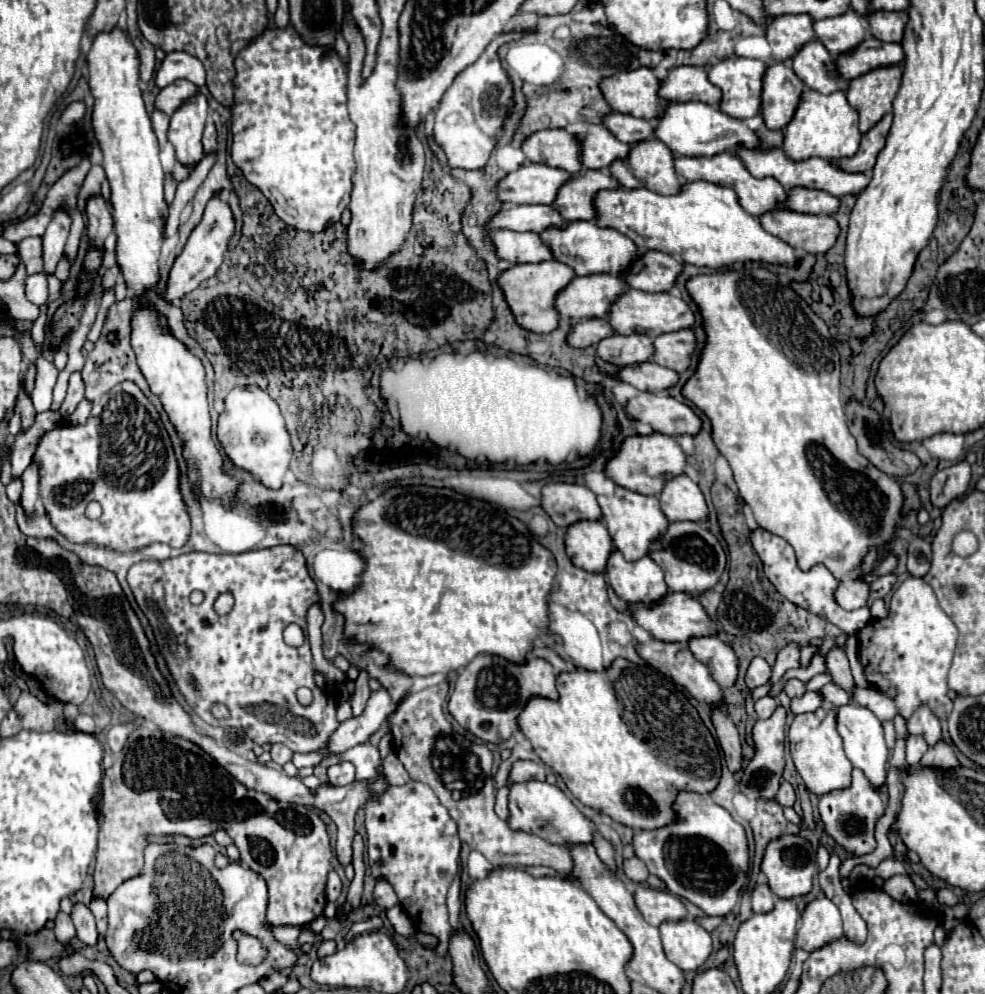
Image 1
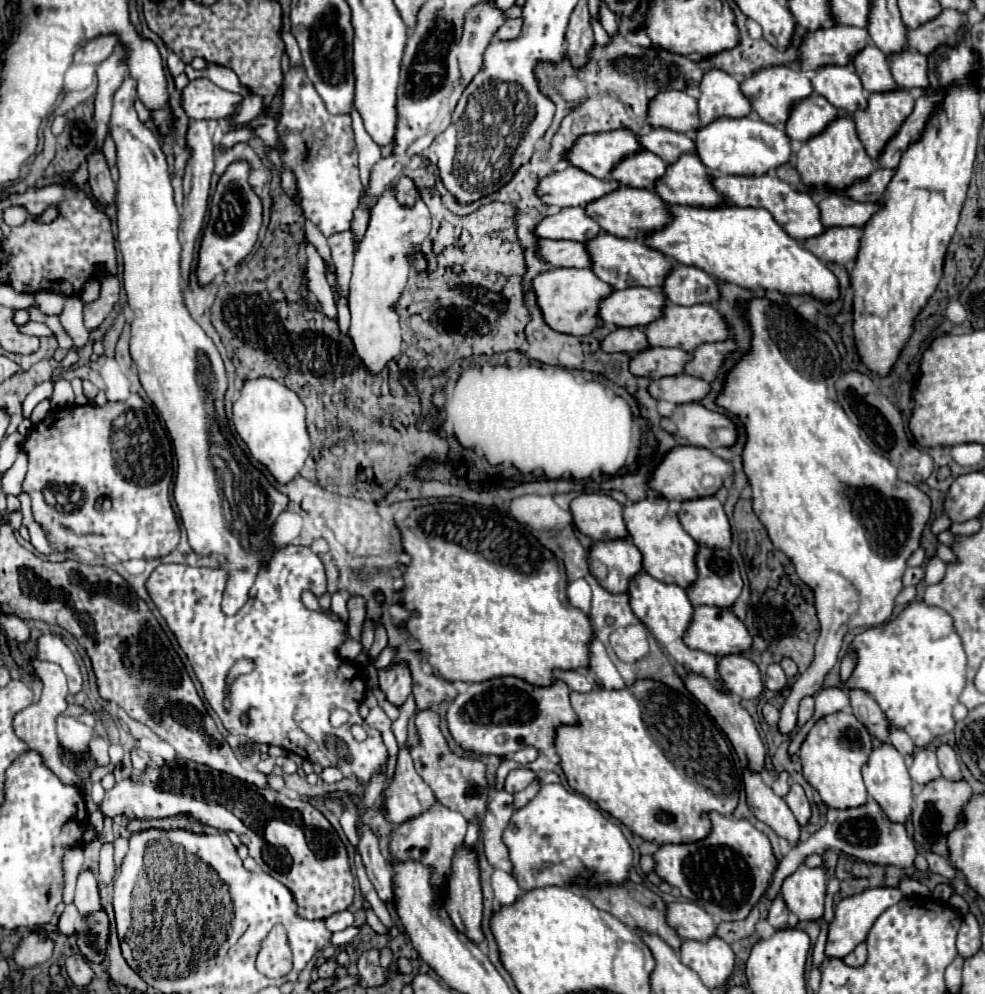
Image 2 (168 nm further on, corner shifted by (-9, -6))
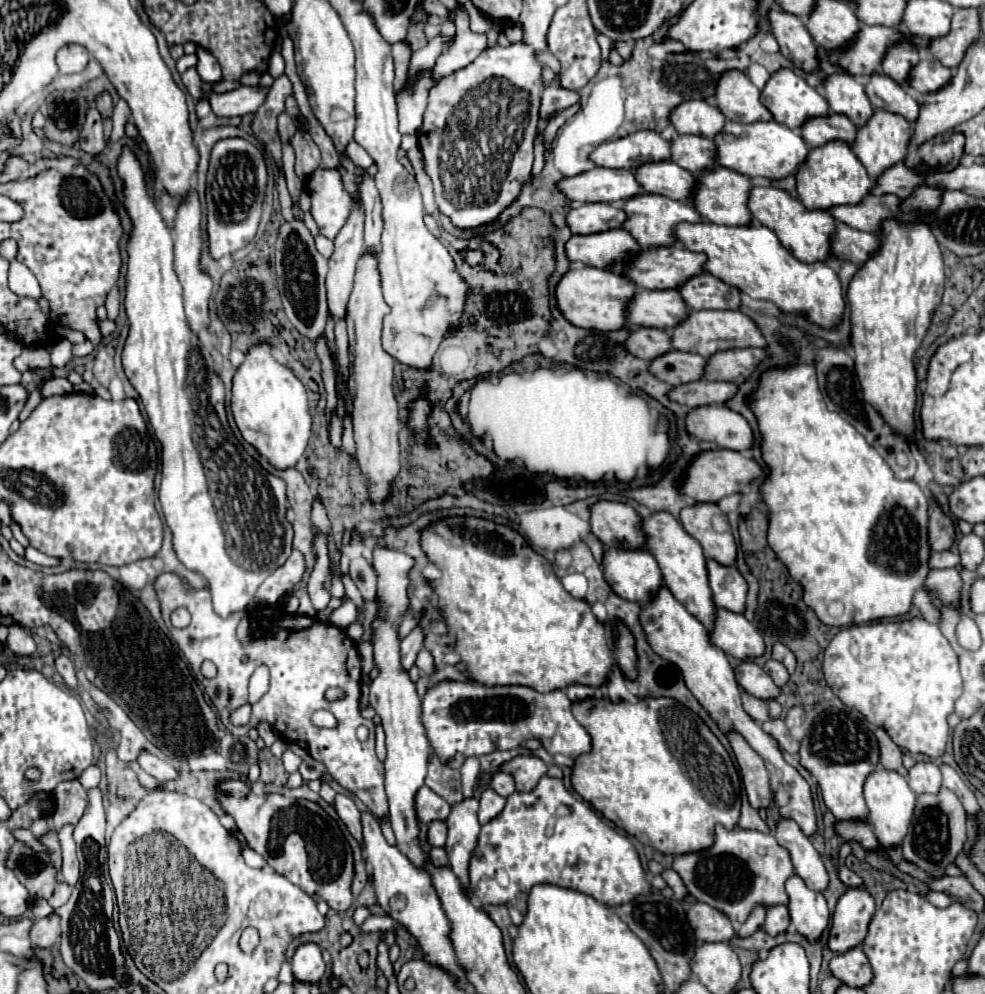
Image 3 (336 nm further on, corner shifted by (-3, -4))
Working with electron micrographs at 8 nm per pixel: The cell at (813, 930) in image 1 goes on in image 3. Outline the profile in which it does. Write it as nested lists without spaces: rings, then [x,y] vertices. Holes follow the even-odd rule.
[[[848,889],[838,899],[832,915],[830,949],[834,953],[846,953],[848,949],[858,947],[868,933],[874,909],[874,899],[866,889]]]

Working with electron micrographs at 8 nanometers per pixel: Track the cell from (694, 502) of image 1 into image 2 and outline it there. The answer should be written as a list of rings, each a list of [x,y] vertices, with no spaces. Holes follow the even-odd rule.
[[[700,497],[684,501],[678,509],[678,519],[684,531],[700,545],[730,547],[732,533],[722,503],[716,497]]]

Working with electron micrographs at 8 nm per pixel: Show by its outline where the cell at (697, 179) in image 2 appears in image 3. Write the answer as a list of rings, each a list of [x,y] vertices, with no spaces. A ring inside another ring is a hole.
[[[718,165],[716,169],[700,173],[694,207],[704,219],[710,219],[710,223],[734,223],[734,225],[752,223],[752,215],[748,209],[748,197],[750,197],[752,187],[754,185],[752,185],[750,177]]]

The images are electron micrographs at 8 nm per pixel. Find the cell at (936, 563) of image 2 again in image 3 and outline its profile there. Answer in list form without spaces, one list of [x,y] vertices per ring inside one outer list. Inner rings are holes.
[[[932,569],[926,579],[926,589],[934,591],[946,607],[958,607],[958,591],[962,591],[962,577],[956,569]]]

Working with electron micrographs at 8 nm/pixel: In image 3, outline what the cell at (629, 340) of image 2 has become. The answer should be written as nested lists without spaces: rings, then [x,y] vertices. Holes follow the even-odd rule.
[[[638,329],[634,331],[628,341],[626,341],[626,349],[644,359],[644,361],[654,361],[660,355],[666,355],[668,351],[672,351],[670,345],[670,333],[666,333],[664,329]]]

